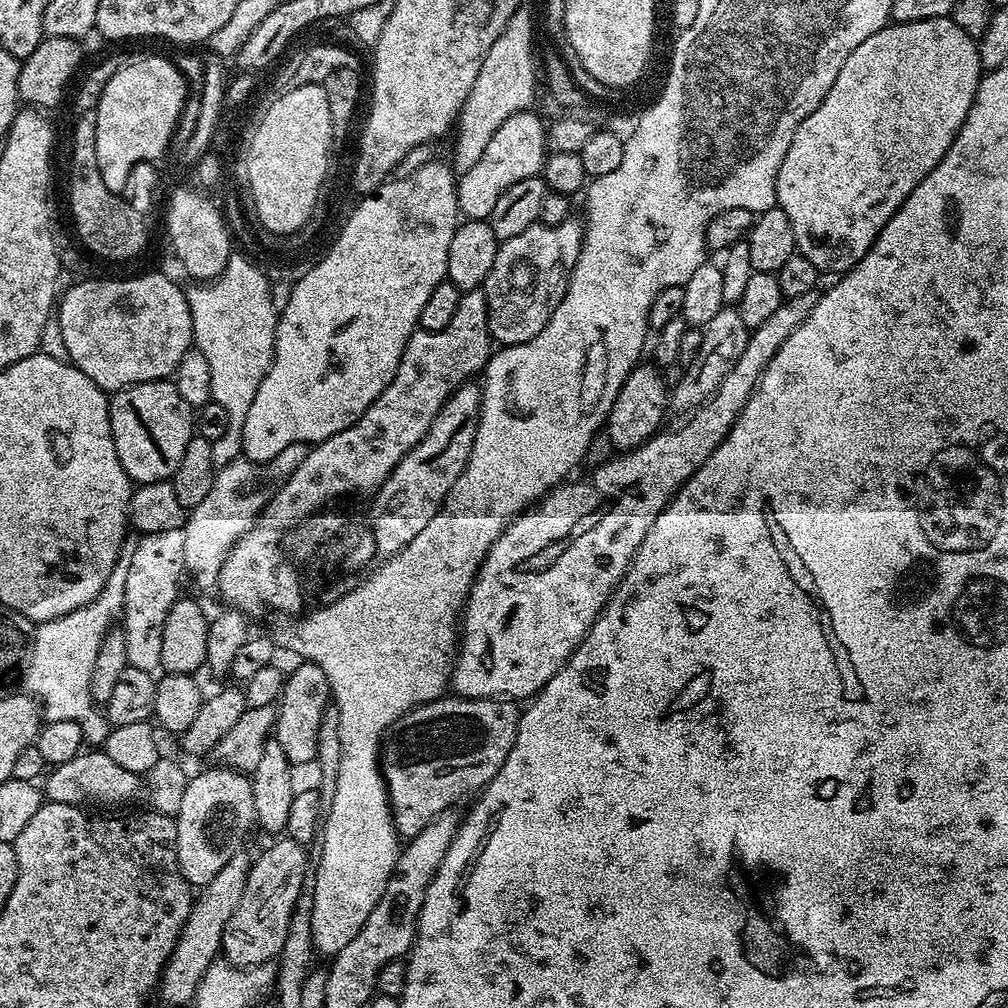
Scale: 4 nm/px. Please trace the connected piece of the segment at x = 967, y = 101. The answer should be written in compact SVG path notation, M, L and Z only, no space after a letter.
M939 16L938 18L926 18L918 22L902 22L901 24L889 22L882 30L870 34L866 42L862 42L852 51L850 58L846 58L842 70L838 70L838 78L834 78L834 86L822 98L822 106L814 110L794 130L794 138L790 142L790 150L786 150L786 158L782 158L782 166L778 166L778 178L776 179L776 202L779 208L790 218L790 226L794 226L794 238L796 239L796 252L799 255L810 258L814 262L817 273L836 272L843 274L849 272L858 261L867 254L870 246L878 238L882 226L890 222L890 218L906 202L906 198L942 162L946 150L954 142L962 122L966 122L966 114L970 106L976 101L976 87L980 85L982 69L980 66L980 50L977 41L968 37L966 30L958 26L951 16Z

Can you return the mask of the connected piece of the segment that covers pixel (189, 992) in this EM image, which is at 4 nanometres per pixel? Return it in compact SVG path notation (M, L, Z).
M247 851L235 852L214 874L214 878L209 884L203 885L199 889L198 895L192 901L192 909L186 918L186 926L182 926L182 934L170 954L168 964L164 967L164 972L160 976L158 985L158 996L168 1004L184 1004L193 999L196 995L196 987L202 982L206 970L215 964L221 955L222 934L226 930L226 922L230 922L230 914L238 910L238 902L242 898L242 890L246 886L246 878L250 867L250 856Z

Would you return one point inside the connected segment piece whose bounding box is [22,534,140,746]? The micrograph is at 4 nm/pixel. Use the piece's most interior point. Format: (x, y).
(58, 675)

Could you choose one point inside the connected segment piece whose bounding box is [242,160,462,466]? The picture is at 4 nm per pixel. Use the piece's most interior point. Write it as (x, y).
(338, 343)

